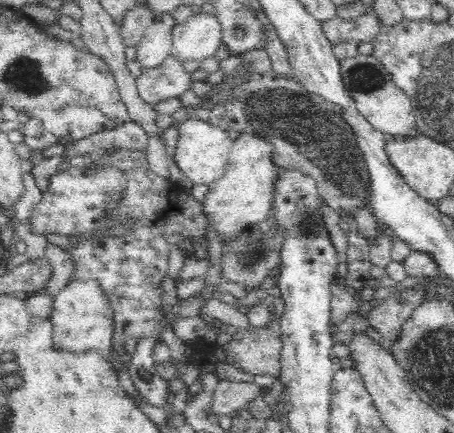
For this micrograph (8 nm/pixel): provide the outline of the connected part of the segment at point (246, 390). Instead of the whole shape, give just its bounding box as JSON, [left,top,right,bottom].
[212,379,263,416]

